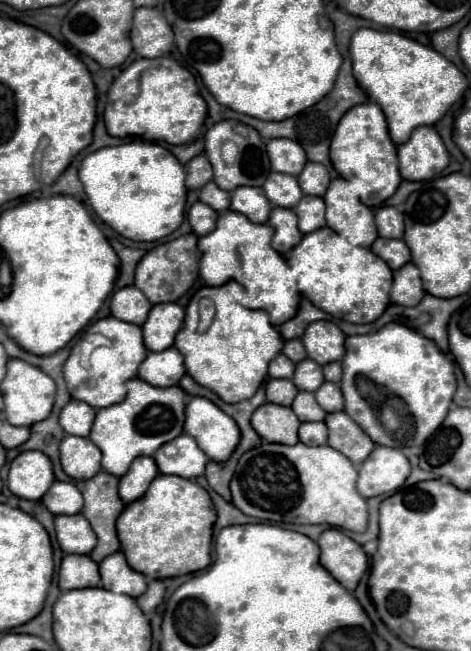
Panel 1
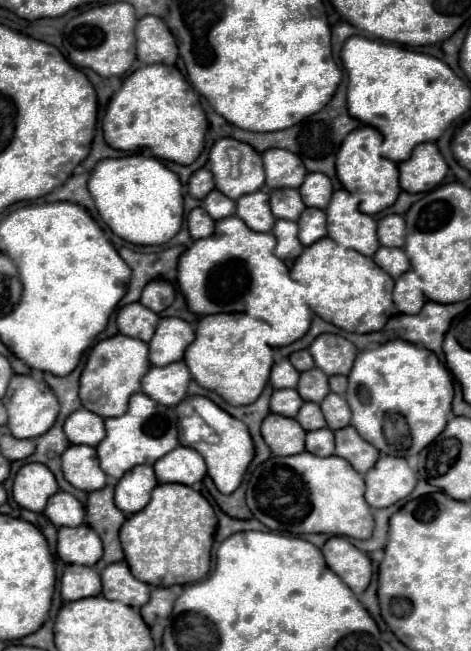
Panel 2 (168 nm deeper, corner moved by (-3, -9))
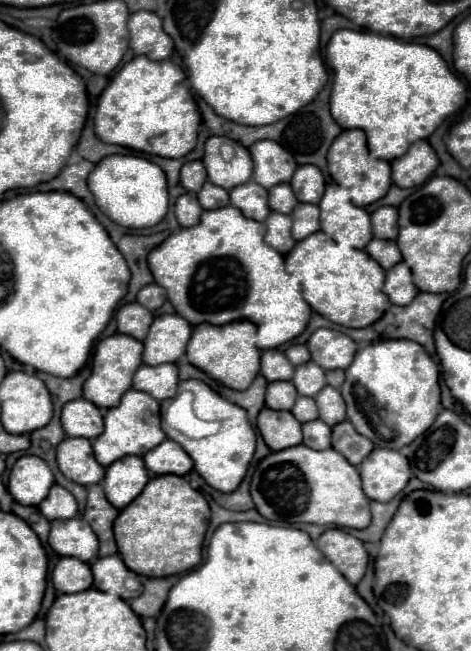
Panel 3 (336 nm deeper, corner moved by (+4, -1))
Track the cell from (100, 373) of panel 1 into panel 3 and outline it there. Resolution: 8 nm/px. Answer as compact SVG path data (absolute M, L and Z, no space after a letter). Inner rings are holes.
M113 334L95 346L93 362L91 362L91 376L83 384L83 398L93 402L99 408L113 408L119 404L121 396L131 388L131 380L135 370L141 366L141 352L143 342L127 334Z

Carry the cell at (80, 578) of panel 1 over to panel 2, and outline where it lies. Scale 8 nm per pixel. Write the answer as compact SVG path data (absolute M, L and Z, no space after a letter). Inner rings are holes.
M68 566L62 576L60 592L62 600L80 600L88 596L98 596L102 590L100 574L88 566Z

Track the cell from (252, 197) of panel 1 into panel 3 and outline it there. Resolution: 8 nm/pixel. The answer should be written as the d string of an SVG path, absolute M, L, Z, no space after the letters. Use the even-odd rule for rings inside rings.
M245 182L241 186L235 186L229 194L231 206L239 208L245 218L263 222L271 212L267 206L267 190L263 186L257 186L257 182Z

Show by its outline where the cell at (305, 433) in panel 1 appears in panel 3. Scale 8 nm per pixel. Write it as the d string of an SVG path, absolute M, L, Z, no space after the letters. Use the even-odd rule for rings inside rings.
M321 420L303 424L303 444L313 450L331 448L331 426Z

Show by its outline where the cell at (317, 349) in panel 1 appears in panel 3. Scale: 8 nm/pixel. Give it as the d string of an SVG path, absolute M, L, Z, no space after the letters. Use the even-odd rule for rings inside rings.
M319 328L307 340L307 348L311 352L313 362L317 362L323 370L335 370L349 366L357 344L343 332Z

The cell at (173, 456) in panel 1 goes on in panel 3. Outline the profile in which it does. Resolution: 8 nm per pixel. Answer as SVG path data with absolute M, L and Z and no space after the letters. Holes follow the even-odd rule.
M173 440L161 442L161 446L149 450L149 454L143 456L145 466L153 474L177 474L185 476L193 468L193 460L189 454Z

